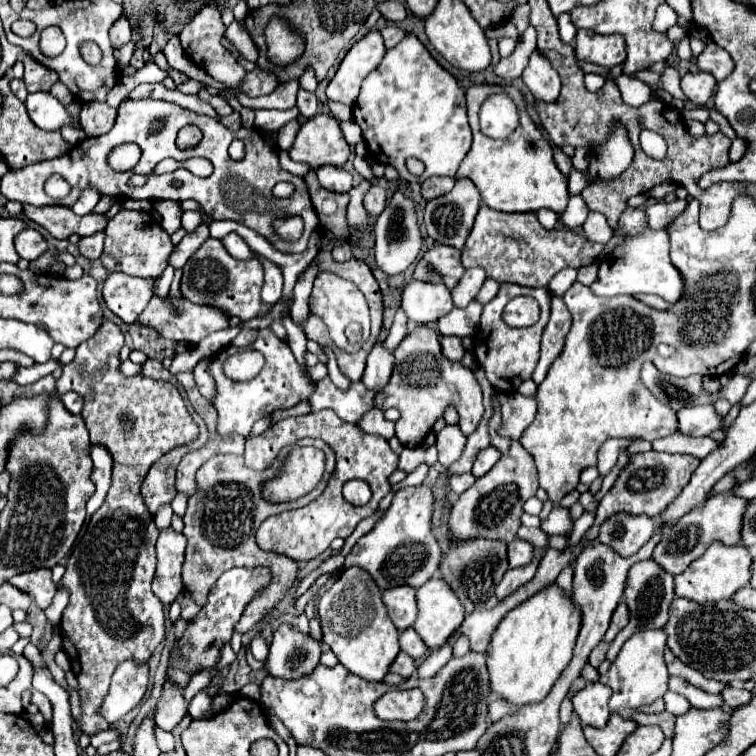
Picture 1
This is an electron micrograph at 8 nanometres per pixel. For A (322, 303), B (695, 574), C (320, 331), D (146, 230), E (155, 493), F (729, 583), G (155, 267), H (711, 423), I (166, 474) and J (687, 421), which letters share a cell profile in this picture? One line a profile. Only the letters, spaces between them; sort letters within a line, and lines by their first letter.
A
B F
C
D G
E I
H J

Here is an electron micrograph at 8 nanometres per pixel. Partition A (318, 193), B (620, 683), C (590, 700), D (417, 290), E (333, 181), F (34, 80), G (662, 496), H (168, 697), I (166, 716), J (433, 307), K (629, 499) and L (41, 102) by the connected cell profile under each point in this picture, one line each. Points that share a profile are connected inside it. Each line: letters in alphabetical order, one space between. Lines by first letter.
A
B
C
D J
E
F
G K
H I
L

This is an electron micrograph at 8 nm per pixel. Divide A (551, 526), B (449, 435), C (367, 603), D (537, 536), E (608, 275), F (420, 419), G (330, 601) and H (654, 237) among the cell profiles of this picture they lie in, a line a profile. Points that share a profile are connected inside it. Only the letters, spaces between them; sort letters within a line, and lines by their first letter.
A
B
C G
D
E H
F

